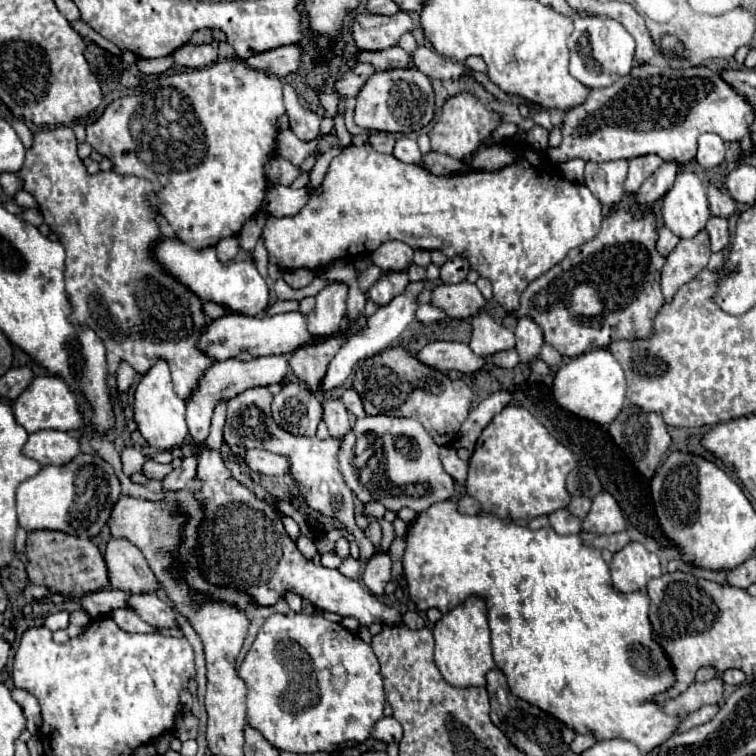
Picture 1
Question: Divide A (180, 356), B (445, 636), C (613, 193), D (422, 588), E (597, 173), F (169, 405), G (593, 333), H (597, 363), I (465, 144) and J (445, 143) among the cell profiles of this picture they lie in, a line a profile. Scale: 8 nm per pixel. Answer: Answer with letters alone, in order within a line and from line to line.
A
B
C E
D
F
G
H
I J

